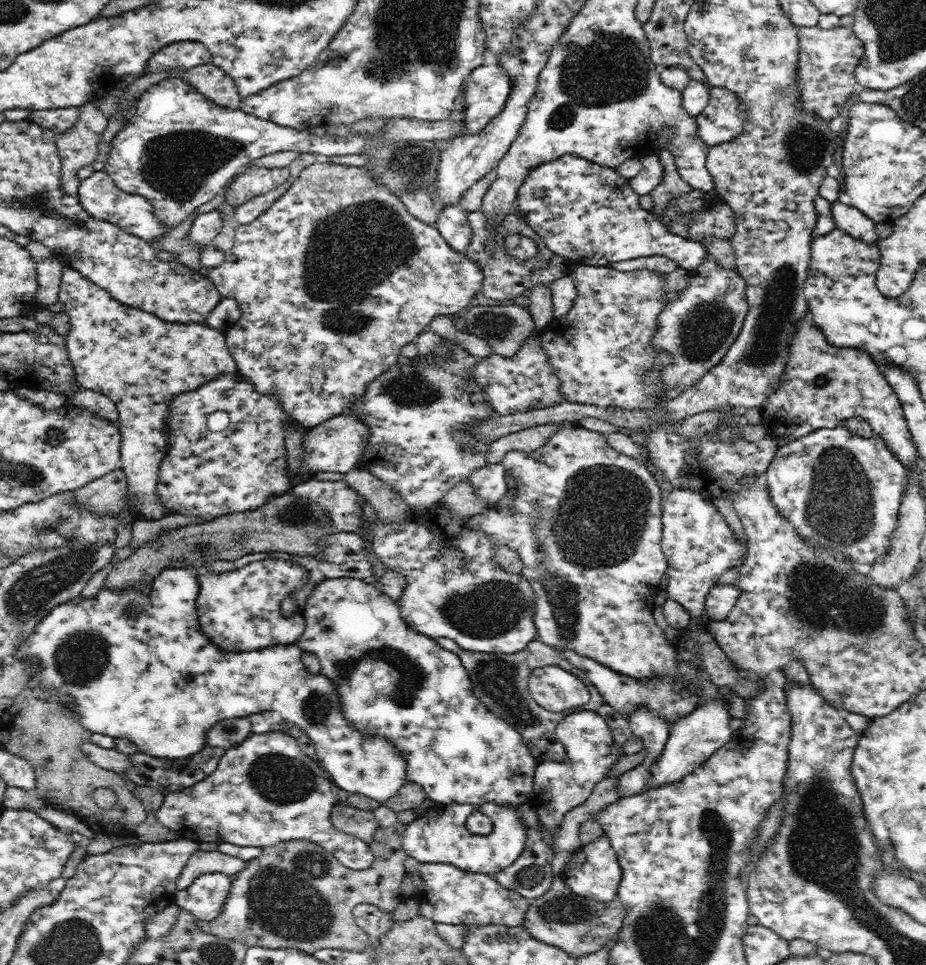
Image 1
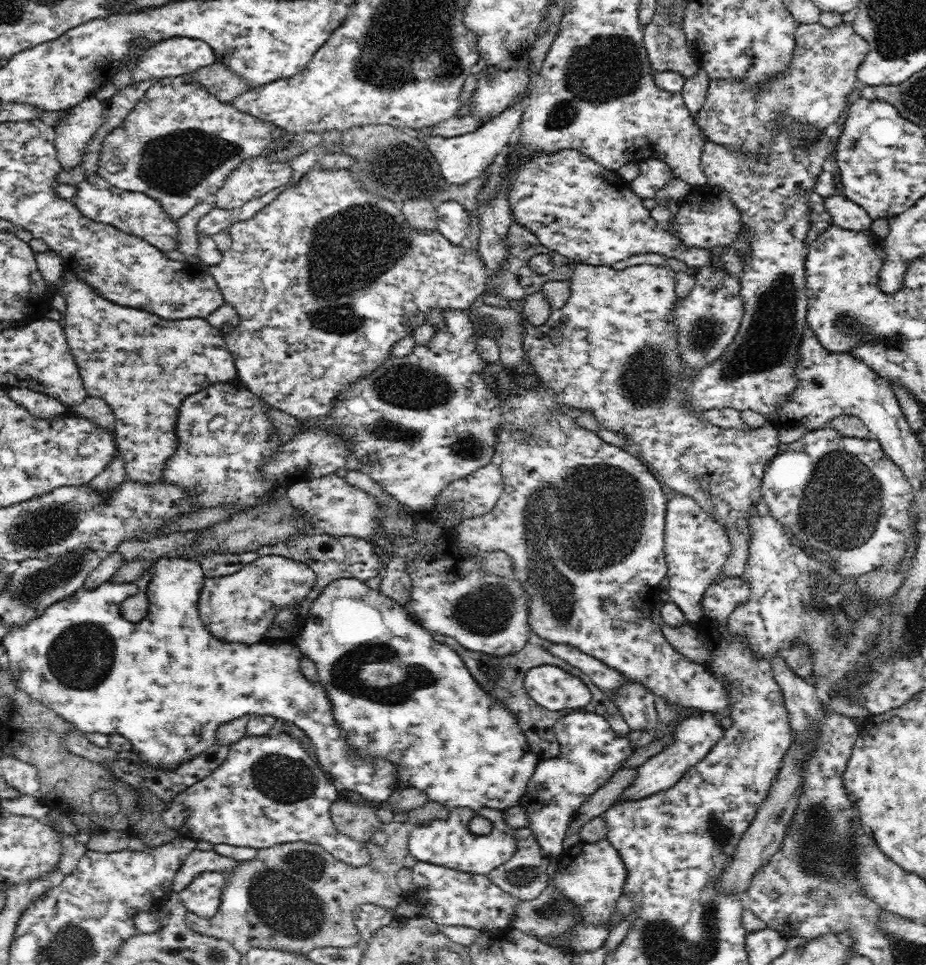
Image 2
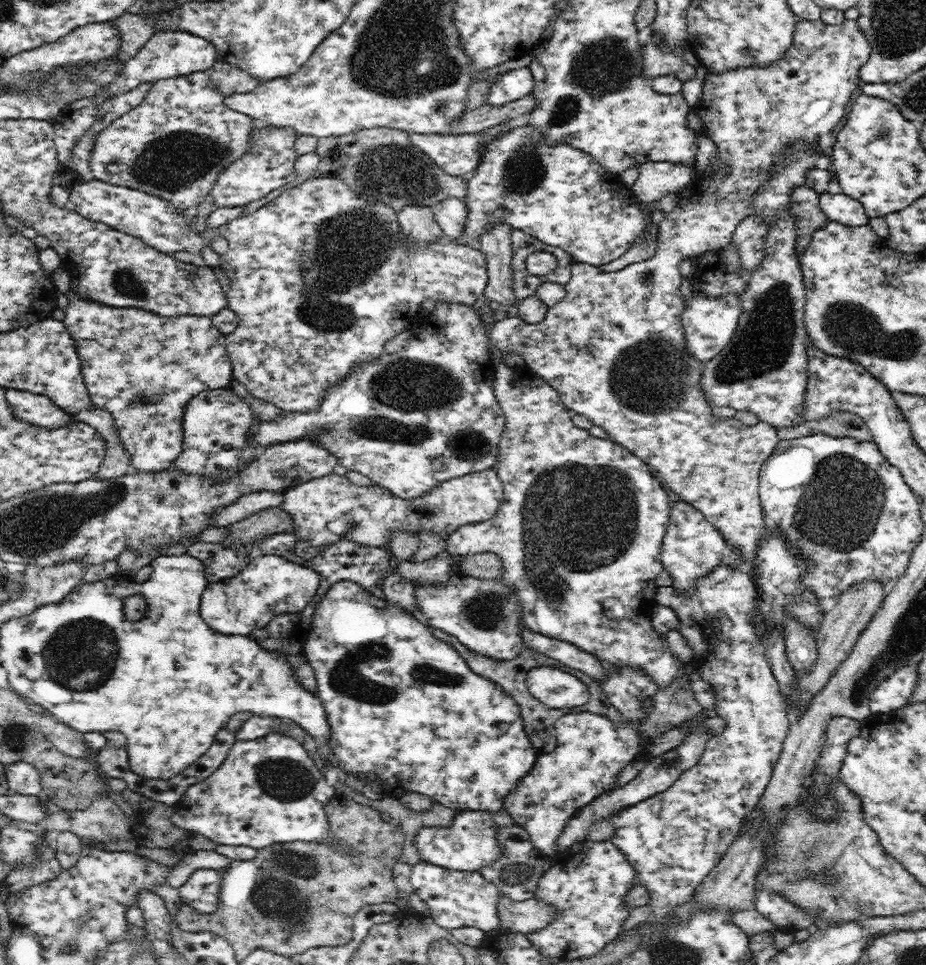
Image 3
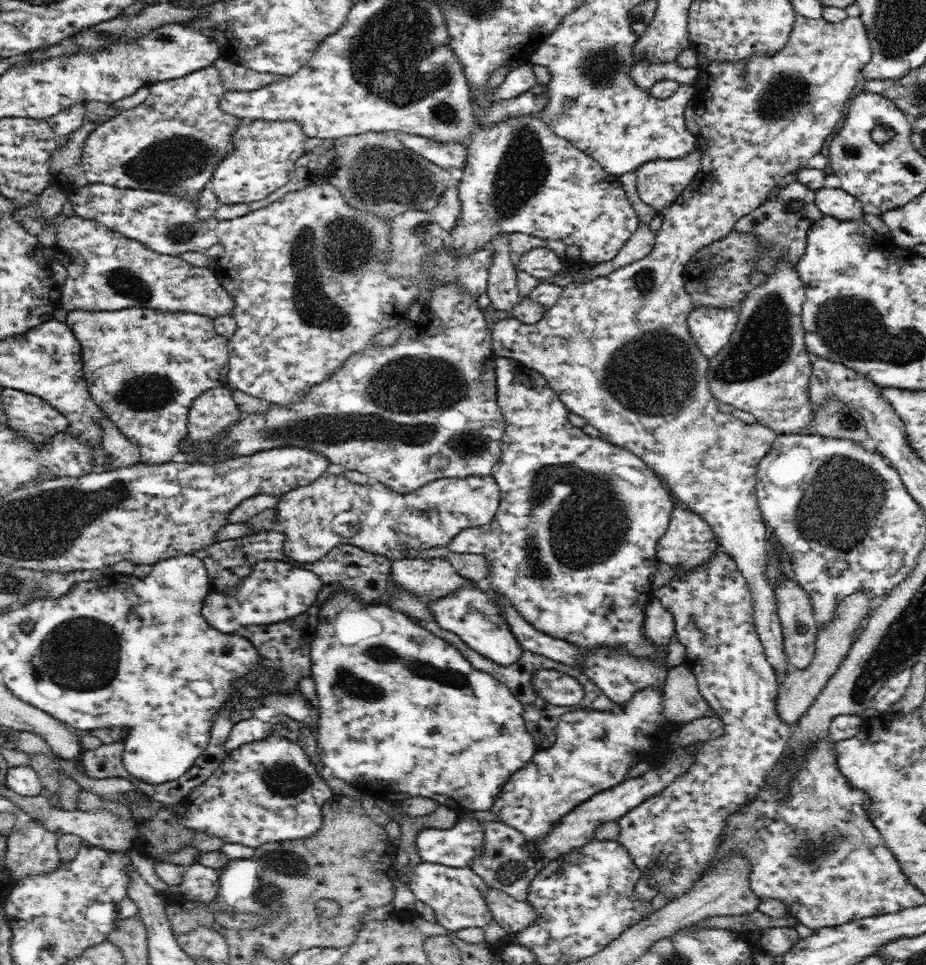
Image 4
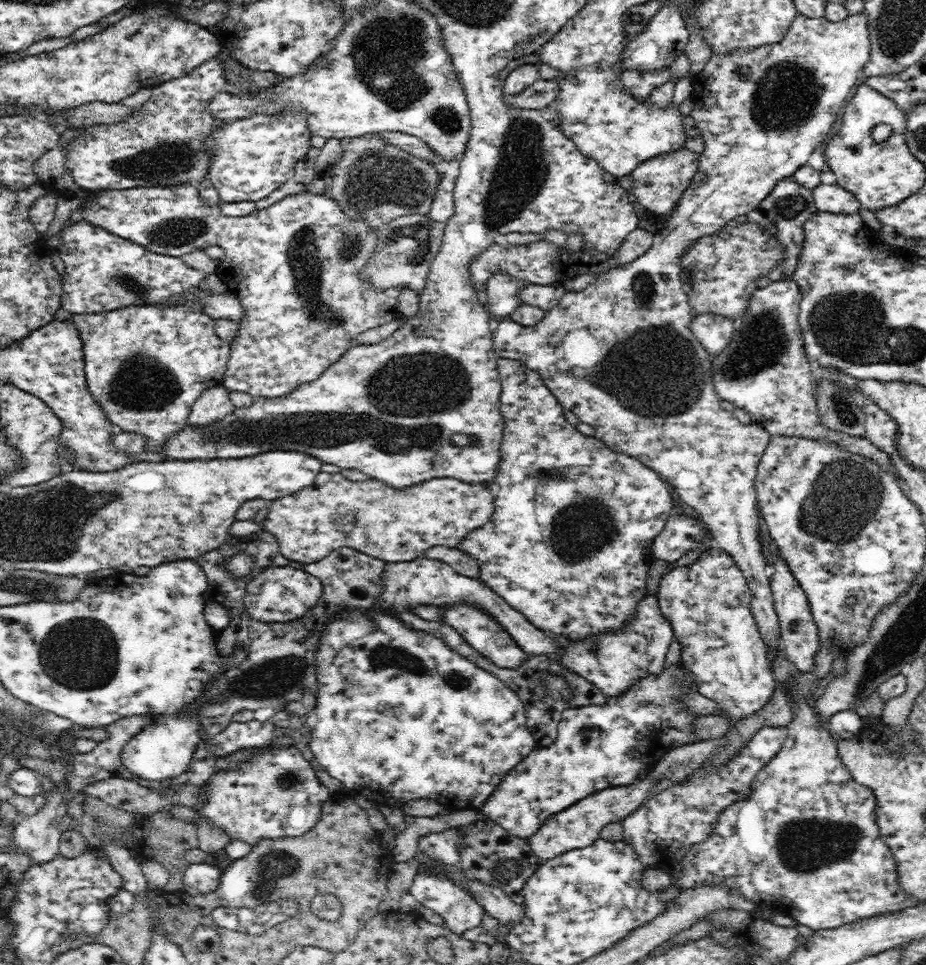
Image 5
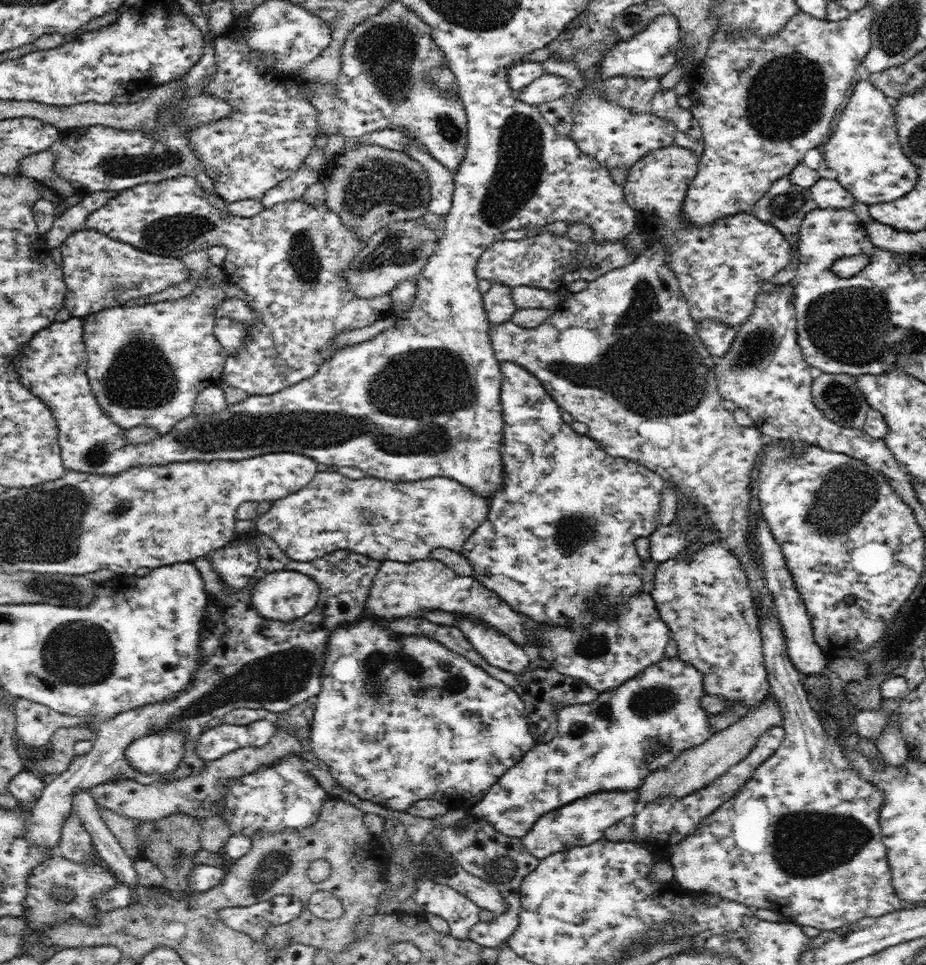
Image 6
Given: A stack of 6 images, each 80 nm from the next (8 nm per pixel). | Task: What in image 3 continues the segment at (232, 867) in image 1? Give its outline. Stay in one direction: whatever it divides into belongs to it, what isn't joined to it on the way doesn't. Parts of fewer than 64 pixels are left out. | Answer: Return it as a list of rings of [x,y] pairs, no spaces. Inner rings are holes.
[[[192,850],[186,853],[173,867],[170,867],[167,884],[179,889],[196,870],[211,869],[223,871],[231,862],[227,856],[215,850]]]

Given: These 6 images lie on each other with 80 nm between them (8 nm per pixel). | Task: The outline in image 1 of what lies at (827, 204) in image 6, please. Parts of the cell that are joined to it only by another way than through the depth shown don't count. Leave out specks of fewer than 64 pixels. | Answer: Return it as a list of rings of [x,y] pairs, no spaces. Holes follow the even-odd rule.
[[[836,200],[836,202],[830,202],[830,209],[834,215],[836,228],[869,244],[874,244],[880,239],[876,232],[875,222],[854,206],[847,206]]]

